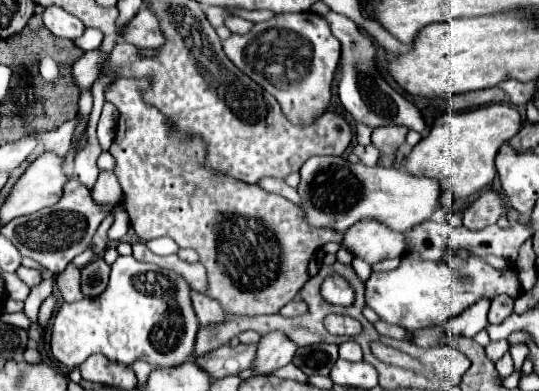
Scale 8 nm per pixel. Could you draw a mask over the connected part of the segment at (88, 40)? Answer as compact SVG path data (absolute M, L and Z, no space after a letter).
M85 29L85 33L83 33L81 37L73 39L75 47L81 49L81 51L91 51L91 49L95 49L101 41L103 41L103 35L101 35L101 31L95 31L95 29Z

